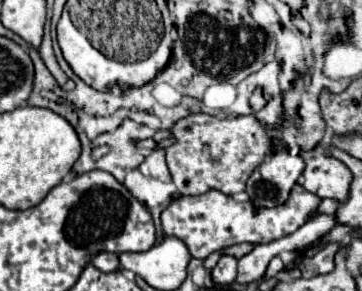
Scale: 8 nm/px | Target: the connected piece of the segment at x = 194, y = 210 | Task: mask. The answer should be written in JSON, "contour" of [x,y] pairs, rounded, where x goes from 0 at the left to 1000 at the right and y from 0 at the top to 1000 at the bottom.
{"contour":[[[812,639],[801,660],[801,680],[785,701],[768,701],[757,715],[702,715],[691,694],[652,694],[641,674],[580,653],[558,674],[503,674],[486,680],[453,729],[448,729],[448,784],[470,811],[492,811],[497,825],[514,832],[525,873],[536,887],[569,893],[586,866],[663,838],[663,832],[691,832],[691,838],[729,838],[768,825],[790,804],[807,804],[823,790],[834,770],[851,763],[878,722],[884,680],[829,639]]]}

